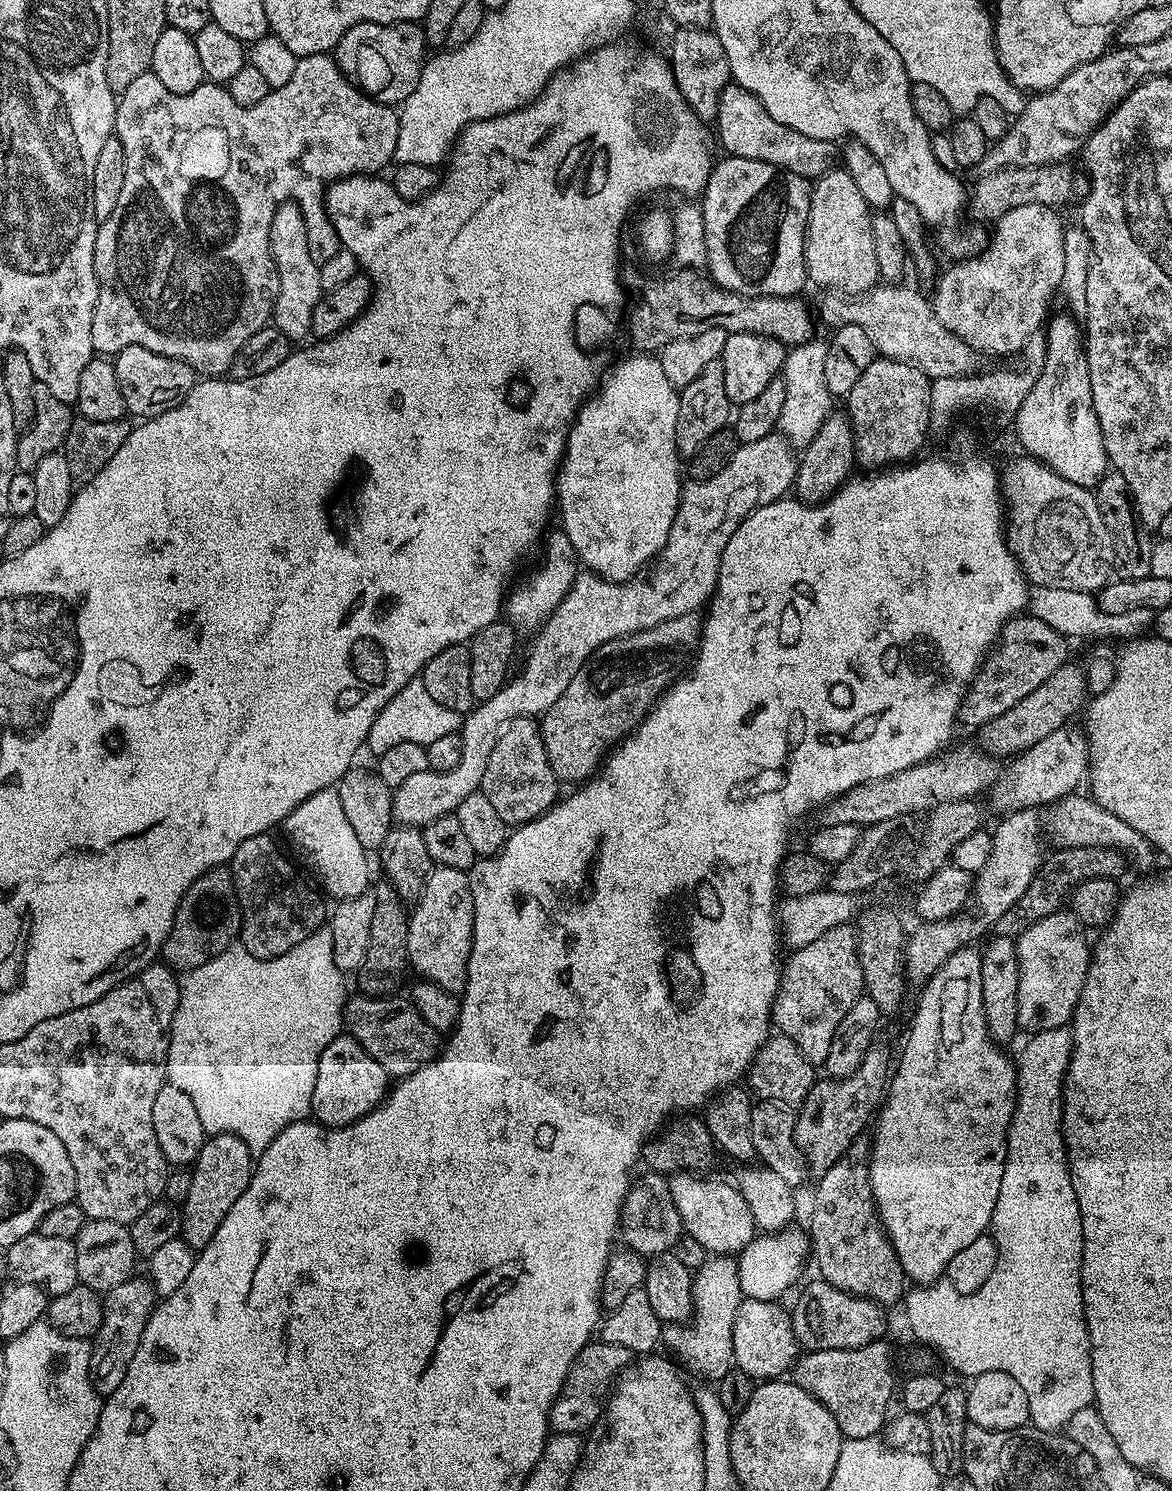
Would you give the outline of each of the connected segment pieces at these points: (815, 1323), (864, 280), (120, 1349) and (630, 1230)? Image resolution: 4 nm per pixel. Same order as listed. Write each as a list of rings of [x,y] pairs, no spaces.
[[[816,1278],[813,1280],[813,1284],[808,1284],[801,1290],[800,1297],[796,1300],[796,1305],[791,1305],[790,1308],[792,1329],[796,1335],[796,1343],[801,1349],[809,1352],[817,1352],[818,1350],[854,1350],[875,1340],[885,1339],[885,1309],[881,1305],[875,1304],[873,1300],[867,1300],[861,1296],[852,1296],[849,1292],[838,1290],[822,1279]]]
[[[833,167],[824,175],[815,177],[810,188],[808,229],[804,235],[804,265],[811,283],[821,284],[824,290],[835,290],[846,296],[859,296],[860,293],[877,287],[880,274],[871,233],[872,215],[866,198],[858,194],[858,185],[854,178],[850,178],[850,174],[843,167]]]
[[[147,1278],[136,1279],[126,1279],[109,1292],[103,1293],[102,1326],[90,1340],[92,1353],[88,1377],[92,1380],[92,1385],[96,1387],[96,1391],[104,1398],[107,1398],[114,1390],[118,1390],[118,1386],[122,1386],[122,1378],[126,1378],[126,1370],[138,1350],[142,1330],[158,1303],[156,1288],[152,1281]]]
[[[649,1170],[644,1174],[637,1184],[635,1181],[629,1187],[626,1194],[620,1211],[618,1236],[623,1247],[634,1250],[642,1257],[651,1258],[675,1249],[685,1231],[682,1218],[678,1214],[678,1206],[674,1206],[674,1198],[670,1198],[669,1177]]]

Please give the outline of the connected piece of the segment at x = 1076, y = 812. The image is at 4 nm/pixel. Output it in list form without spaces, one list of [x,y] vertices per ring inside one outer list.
[[[1073,794],[1057,800],[1051,805],[1048,820],[1052,825],[1047,825],[1046,832],[1052,835],[1052,840],[1056,843],[1057,849],[1073,848],[1074,846],[1102,846],[1103,848],[1115,848],[1121,856],[1132,860],[1140,868],[1148,868],[1152,864],[1154,849],[1134,826],[1130,826],[1118,814],[1106,810],[1101,804],[1097,804],[1091,795]]]

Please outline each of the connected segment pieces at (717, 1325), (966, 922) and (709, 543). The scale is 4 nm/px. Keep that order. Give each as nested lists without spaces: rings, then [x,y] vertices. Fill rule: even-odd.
[[[730,1256],[709,1257],[693,1275],[691,1324],[667,1325],[663,1329],[663,1343],[676,1354],[675,1359],[700,1376],[719,1378],[733,1367],[734,1318],[744,1299],[737,1266],[738,1262]]]
[[[1021,808],[1018,812],[1007,813],[1001,819],[1004,821],[997,828],[991,829],[990,858],[986,858],[986,866],[975,873],[972,896],[963,910],[957,916],[945,920],[921,923],[921,928],[913,936],[911,933],[907,937],[903,971],[911,983],[913,980],[917,986],[927,984],[929,978],[946,962],[946,958],[953,956],[959,948],[975,945],[975,940],[983,941],[993,931],[1002,914],[1006,914],[1006,910],[1010,910],[1010,906],[1014,906],[1014,902],[1018,902],[1018,898],[1026,894],[1026,886],[1030,886],[1046,859],[1046,851],[1040,845],[1042,820],[1040,828],[1040,820],[1036,814],[1036,808]]]
[[[779,434],[758,438],[758,442],[740,444],[718,474],[685,483],[668,544],[647,573],[648,580],[633,578],[617,582],[603,580],[595,572],[581,571],[566,598],[562,598],[552,617],[535,635],[532,653],[520,677],[509,679],[498,694],[494,694],[494,698],[479,701],[463,717],[464,745],[458,766],[445,772],[429,770],[413,774],[406,778],[406,782],[395,785],[392,793],[393,817],[400,824],[423,826],[455,813],[462,798],[480,791],[482,774],[486,774],[486,766],[490,762],[490,750],[494,750],[494,742],[504,731],[505,724],[523,716],[543,717],[550,706],[566,694],[570,678],[578,674],[580,667],[596,653],[598,646],[617,640],[619,636],[653,628],[670,618],[703,609],[716,591],[722,550],[726,550],[730,534],[738,530],[740,523],[755,508],[787,497],[795,485],[798,456],[792,451],[793,445]]]

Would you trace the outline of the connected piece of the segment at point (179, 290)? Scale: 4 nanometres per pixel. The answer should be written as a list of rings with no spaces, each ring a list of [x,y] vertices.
[[[329,53],[310,54],[309,56],[301,56],[294,66],[294,74],[290,78],[290,82],[286,82],[286,86],[278,86],[269,90],[266,98],[262,98],[262,102],[258,102],[258,106],[238,106],[238,102],[234,102],[234,98],[230,98],[230,94],[226,90],[218,90],[217,85],[211,82],[205,82],[198,86],[198,90],[194,90],[190,94],[174,94],[170,90],[166,90],[166,86],[162,86],[162,82],[158,82],[158,78],[154,73],[147,72],[142,74],[142,78],[138,78],[135,82],[130,82],[130,86],[126,86],[124,92],[119,93],[116,101],[116,126],[114,135],[118,138],[118,142],[122,142],[122,154],[126,154],[126,179],[122,181],[122,194],[118,198],[118,206],[114,206],[114,214],[110,214],[110,218],[99,221],[96,230],[96,245],[94,246],[94,270],[98,278],[98,302],[94,310],[94,318],[92,319],[92,350],[96,354],[115,354],[122,351],[126,346],[146,346],[146,350],[154,350],[163,356],[170,358],[178,358],[182,362],[186,362],[198,374],[203,374],[208,378],[216,378],[221,374],[227,373],[231,369],[234,358],[238,354],[238,350],[242,350],[242,346],[250,339],[254,338],[254,334],[258,334],[258,330],[269,327],[272,319],[272,302],[274,299],[273,289],[270,287],[270,253],[268,251],[268,243],[270,242],[270,222],[274,218],[276,208],[285,202],[292,201],[302,210],[302,214],[306,218],[306,238],[310,246],[310,254],[317,260],[325,260],[331,258],[335,252],[339,252],[342,245],[338,234],[332,225],[332,219],[328,216],[326,207],[326,189],[329,184],[335,180],[347,180],[349,178],[360,178],[365,174],[363,172],[376,172],[379,168],[384,168],[388,163],[393,163],[396,147],[398,146],[398,130],[400,129],[400,114],[395,107],[380,104],[371,96],[365,96],[352,81],[347,80],[342,74],[342,70],[336,65],[335,59]]]

